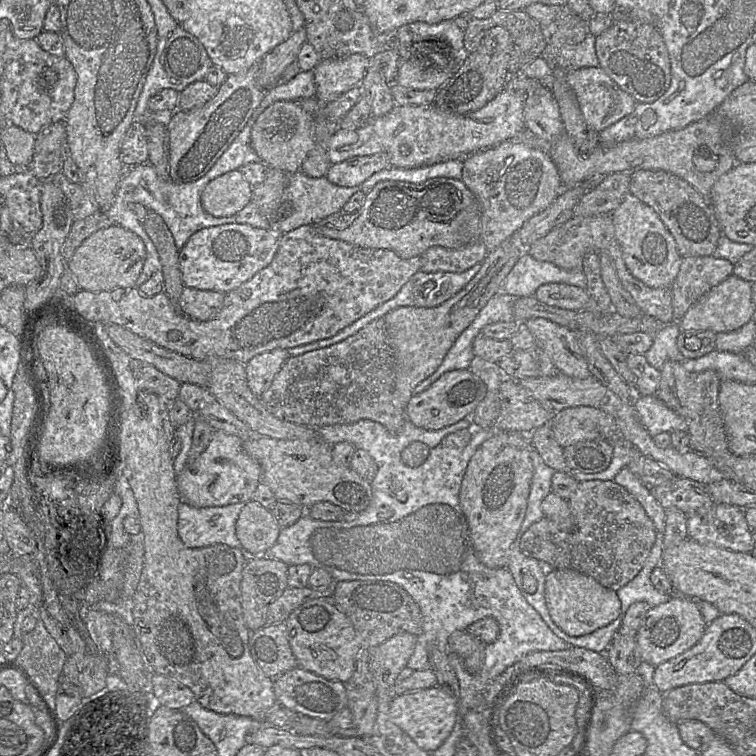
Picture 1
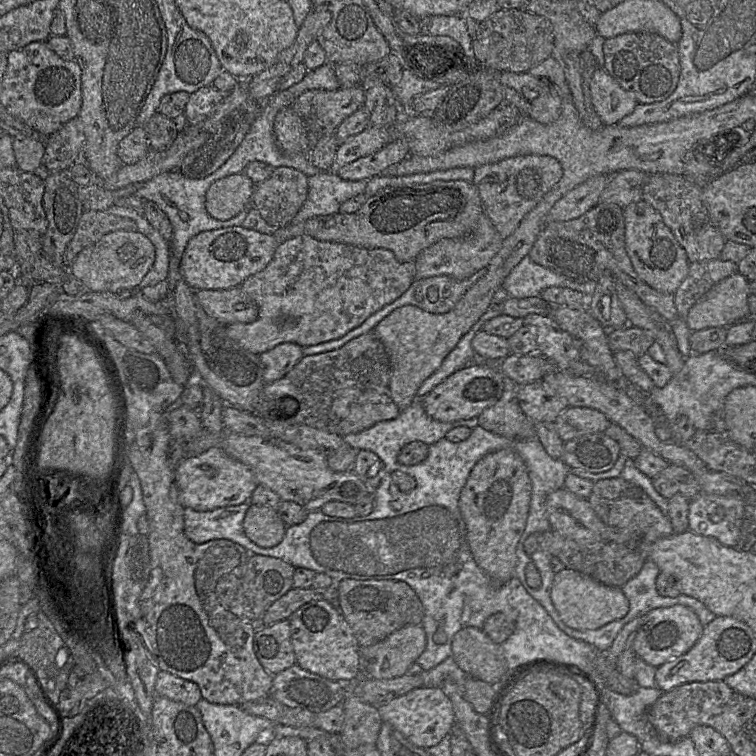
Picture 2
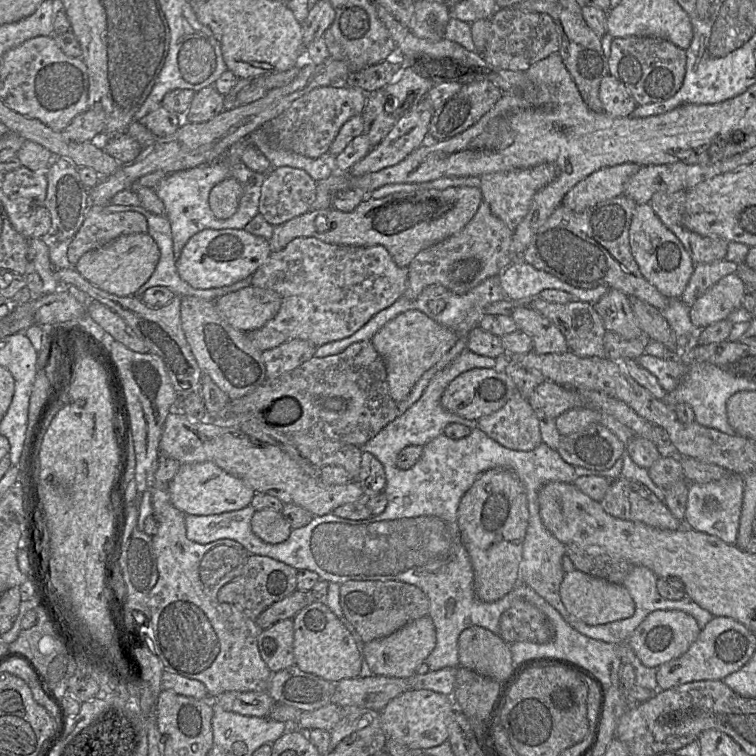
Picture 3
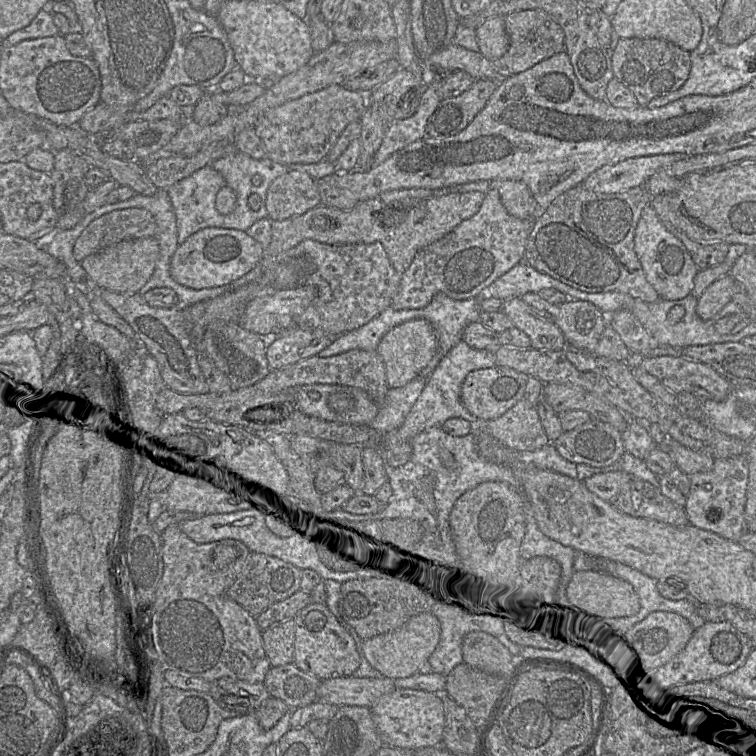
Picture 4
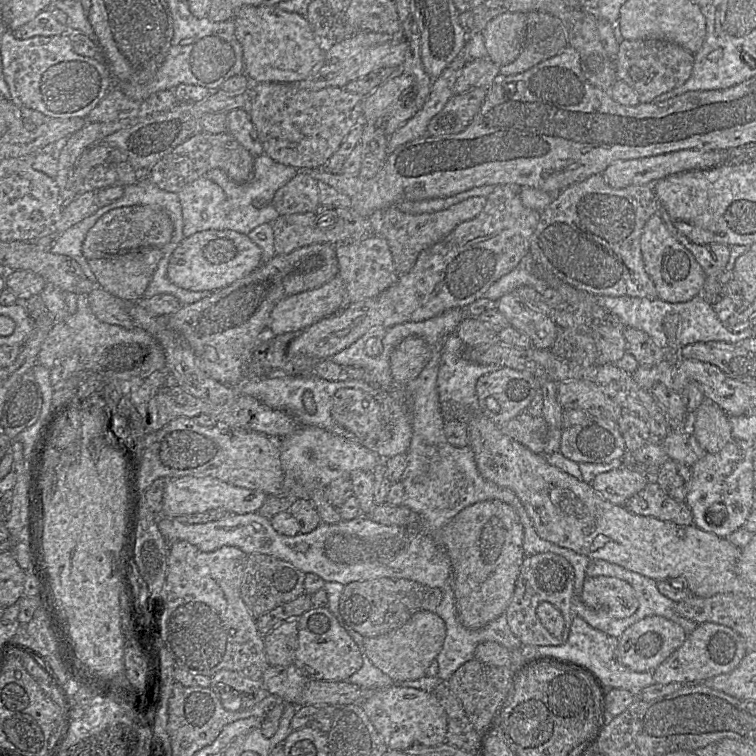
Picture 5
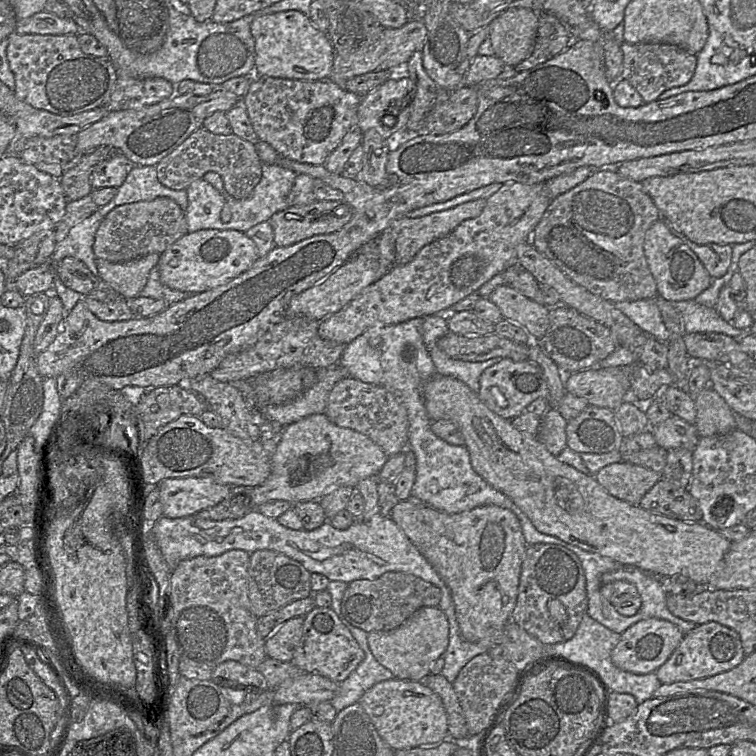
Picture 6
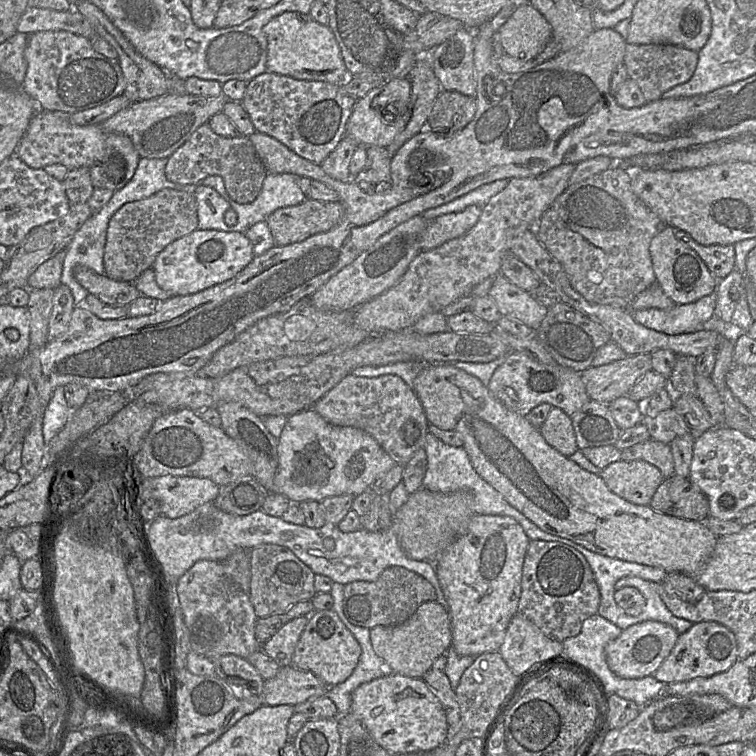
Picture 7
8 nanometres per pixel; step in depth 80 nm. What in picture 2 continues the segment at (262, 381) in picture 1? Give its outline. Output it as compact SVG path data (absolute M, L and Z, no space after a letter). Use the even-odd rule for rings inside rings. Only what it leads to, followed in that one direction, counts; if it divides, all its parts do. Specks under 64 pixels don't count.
M291 343L280 344L259 355L264 384L283 378L303 357L303 348Z

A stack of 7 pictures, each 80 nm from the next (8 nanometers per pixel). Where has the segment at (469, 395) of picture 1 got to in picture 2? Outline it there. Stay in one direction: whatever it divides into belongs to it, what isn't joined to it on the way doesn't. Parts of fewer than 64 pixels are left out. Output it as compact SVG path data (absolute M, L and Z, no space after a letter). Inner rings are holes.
M469 364L436 385L421 400L426 414L440 422L477 418L483 410L493 406L503 394L503 377L498 366Z

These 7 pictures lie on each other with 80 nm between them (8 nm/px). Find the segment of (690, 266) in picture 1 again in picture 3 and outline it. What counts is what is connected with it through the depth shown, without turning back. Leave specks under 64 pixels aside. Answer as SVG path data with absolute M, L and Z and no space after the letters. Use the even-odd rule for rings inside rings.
M725 259L712 263L695 264L689 282L680 297L680 300L691 307L709 287L721 278L735 273L738 264Z

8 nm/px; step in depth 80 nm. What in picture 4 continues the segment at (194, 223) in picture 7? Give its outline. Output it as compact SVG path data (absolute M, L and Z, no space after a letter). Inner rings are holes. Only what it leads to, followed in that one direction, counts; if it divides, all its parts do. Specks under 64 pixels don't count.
M145 209L115 210L93 220L80 234L73 246L73 256L81 262L88 255L123 240L154 237L156 222Z

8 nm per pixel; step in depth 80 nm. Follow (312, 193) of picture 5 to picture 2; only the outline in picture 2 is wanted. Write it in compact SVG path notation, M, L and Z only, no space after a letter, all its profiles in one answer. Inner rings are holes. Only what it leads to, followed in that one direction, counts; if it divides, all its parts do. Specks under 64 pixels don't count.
M274 168L262 183L254 186L251 205L274 228L291 223L308 194L308 177L289 168Z

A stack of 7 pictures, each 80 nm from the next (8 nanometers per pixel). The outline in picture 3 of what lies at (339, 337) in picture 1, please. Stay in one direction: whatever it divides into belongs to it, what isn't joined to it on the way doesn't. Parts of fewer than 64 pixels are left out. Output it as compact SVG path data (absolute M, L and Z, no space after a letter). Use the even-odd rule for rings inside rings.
M490 278L484 280L477 287L473 288L465 294L455 294L446 289L444 286L438 284L429 285L424 288L420 295L414 300L409 300L402 296L390 307L380 311L378 314L372 317L360 330L358 330L350 337L318 347L315 351L314 357L323 358L336 355L343 352L354 343L361 341L371 341L375 333L379 329L381 329L387 322L394 319L399 314L412 309L424 313L438 324L454 331L457 334L458 338L464 337L468 335L468 333L474 327L479 325L480 319L484 315L484 309L490 304L490 290ZM440 299L443 300L445 308L441 312L435 313L429 308L429 302L432 300L436 301Z

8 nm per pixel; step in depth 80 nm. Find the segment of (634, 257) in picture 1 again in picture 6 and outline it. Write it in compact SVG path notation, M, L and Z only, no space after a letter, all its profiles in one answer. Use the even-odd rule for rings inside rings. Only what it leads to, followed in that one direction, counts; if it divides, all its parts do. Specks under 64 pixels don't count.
M663 218L655 221L646 231L644 254L654 277L657 293L667 301L694 300L713 280L693 251L670 232Z

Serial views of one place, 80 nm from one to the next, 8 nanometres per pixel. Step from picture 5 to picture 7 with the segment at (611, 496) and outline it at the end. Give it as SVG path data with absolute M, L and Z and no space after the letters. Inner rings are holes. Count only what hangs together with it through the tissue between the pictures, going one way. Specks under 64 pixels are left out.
M622 459L605 467L600 476L619 497L647 506L650 506L654 493L665 479L657 467L646 461Z

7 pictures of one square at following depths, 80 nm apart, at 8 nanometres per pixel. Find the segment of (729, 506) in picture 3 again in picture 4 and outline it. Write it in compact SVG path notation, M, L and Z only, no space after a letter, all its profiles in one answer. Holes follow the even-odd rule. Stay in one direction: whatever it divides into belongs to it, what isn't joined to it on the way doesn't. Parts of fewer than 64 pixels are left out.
M748 456L714 459L712 468L690 476L690 493L684 506L690 525L738 542L746 529L744 516L749 475ZM717 513L717 516L713 515Z

